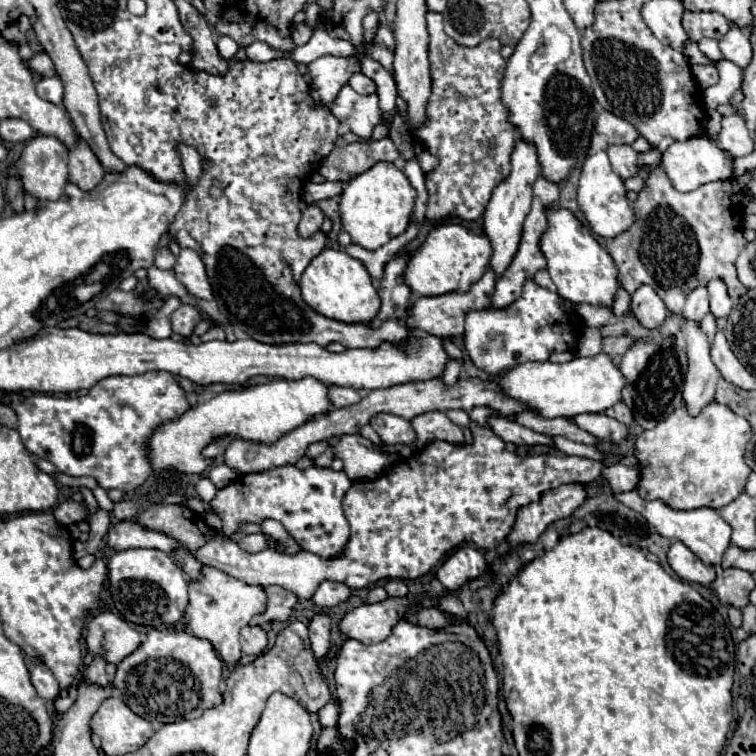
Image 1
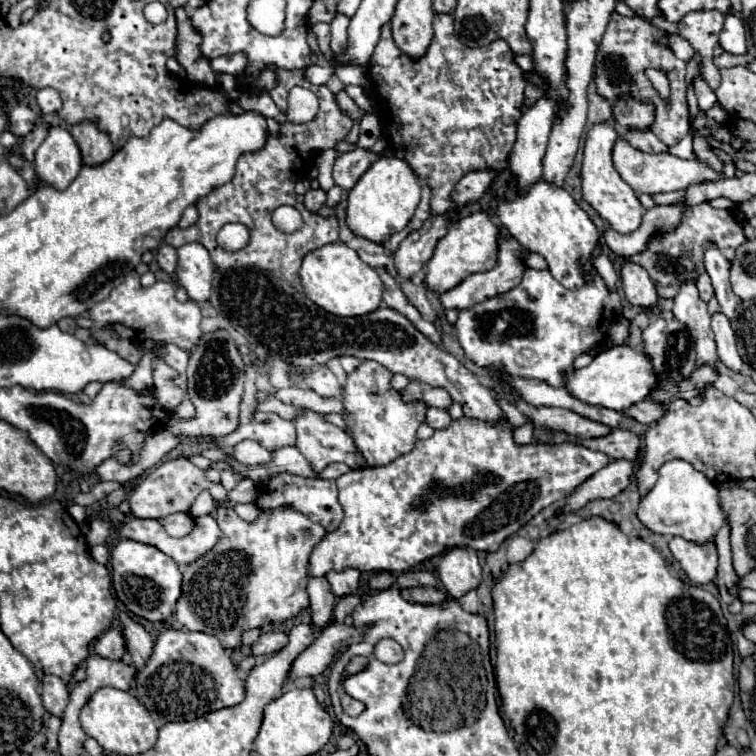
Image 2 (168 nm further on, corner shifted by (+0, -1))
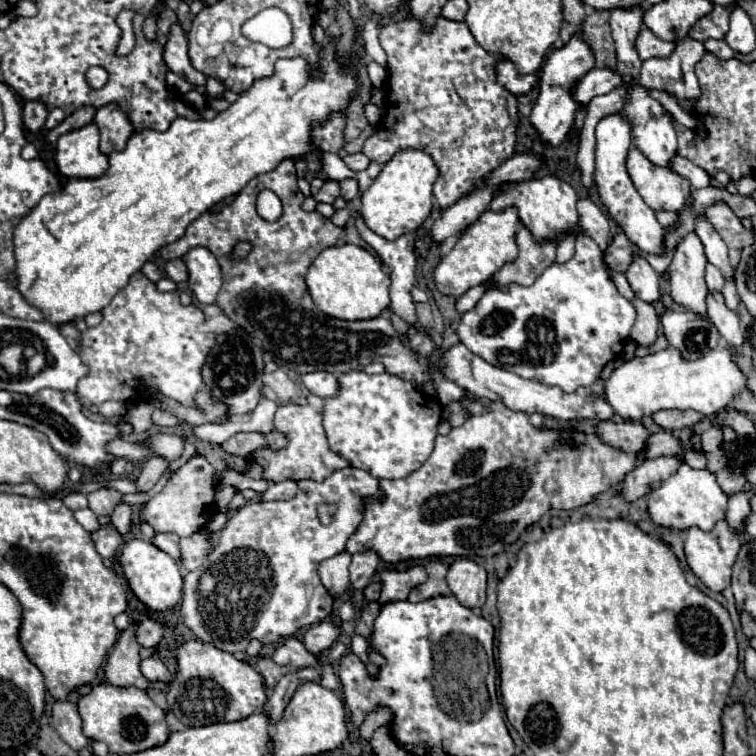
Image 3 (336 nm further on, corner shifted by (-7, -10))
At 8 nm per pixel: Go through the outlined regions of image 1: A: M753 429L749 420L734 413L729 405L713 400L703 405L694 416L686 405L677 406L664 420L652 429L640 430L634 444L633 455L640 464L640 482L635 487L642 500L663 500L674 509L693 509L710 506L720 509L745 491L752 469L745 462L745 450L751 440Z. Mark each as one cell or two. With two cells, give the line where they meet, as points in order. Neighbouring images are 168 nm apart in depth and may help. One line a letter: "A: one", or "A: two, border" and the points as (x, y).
A: one

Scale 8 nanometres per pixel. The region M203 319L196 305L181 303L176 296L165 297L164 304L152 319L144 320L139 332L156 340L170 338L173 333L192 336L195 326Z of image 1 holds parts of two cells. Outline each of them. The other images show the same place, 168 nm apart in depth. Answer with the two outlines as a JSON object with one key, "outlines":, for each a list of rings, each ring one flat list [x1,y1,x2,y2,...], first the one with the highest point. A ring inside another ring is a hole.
{"outlines":[[[176,296,165,297,163,306,158,309,158,312,156,312,156,315,152,319,144,320,142,325,146,324,146,326,139,328,139,332,156,340,170,338,173,334,170,316,180,305,180,298]],[[181,303,170,316,173,333,180,336,192,336,195,326,203,319,201,311,196,305]]]}

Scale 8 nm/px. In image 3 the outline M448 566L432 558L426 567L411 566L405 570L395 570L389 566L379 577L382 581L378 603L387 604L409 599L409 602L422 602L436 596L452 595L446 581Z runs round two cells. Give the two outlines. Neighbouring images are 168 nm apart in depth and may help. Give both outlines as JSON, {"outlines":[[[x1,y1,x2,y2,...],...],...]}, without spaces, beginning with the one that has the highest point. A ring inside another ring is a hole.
{"outlines":[[[432,558,426,564,427,580,410,589,409,602,422,602,422,600,436,596,452,595,446,581,447,571,446,564,438,558]],[[389,566,379,575,382,581,378,603,387,604,408,599,410,589,427,580,426,567,411,566,405,570,395,570]]]}

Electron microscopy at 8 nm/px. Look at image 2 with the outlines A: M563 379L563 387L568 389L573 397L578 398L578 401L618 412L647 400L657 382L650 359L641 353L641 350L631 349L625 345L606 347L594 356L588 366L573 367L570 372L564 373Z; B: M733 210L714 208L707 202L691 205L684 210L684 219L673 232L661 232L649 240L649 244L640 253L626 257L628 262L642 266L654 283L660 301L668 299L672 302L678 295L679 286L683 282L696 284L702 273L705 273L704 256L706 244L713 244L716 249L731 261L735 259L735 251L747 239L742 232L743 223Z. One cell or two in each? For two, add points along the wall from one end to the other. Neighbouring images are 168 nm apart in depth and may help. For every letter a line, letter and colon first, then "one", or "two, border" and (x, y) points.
A: one
B: one

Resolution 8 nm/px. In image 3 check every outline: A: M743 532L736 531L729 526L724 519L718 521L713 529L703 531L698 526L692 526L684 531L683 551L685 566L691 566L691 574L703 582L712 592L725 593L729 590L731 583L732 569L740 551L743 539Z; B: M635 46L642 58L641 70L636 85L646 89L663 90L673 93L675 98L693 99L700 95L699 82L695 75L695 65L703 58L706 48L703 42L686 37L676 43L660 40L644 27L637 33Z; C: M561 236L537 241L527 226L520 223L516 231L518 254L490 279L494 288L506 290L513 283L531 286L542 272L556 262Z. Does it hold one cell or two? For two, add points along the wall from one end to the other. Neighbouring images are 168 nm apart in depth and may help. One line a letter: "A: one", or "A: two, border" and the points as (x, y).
A: one
B: two, border (676, 43), (673, 49), (664, 57), (654, 56), (642, 60)
C: one

